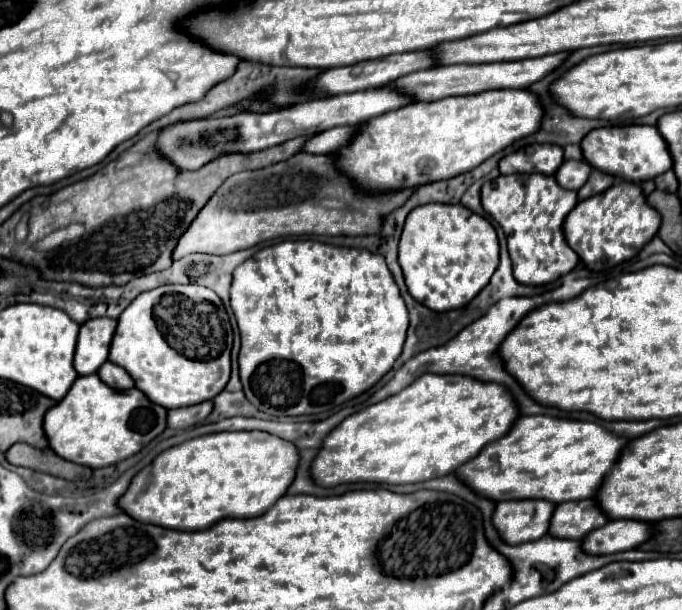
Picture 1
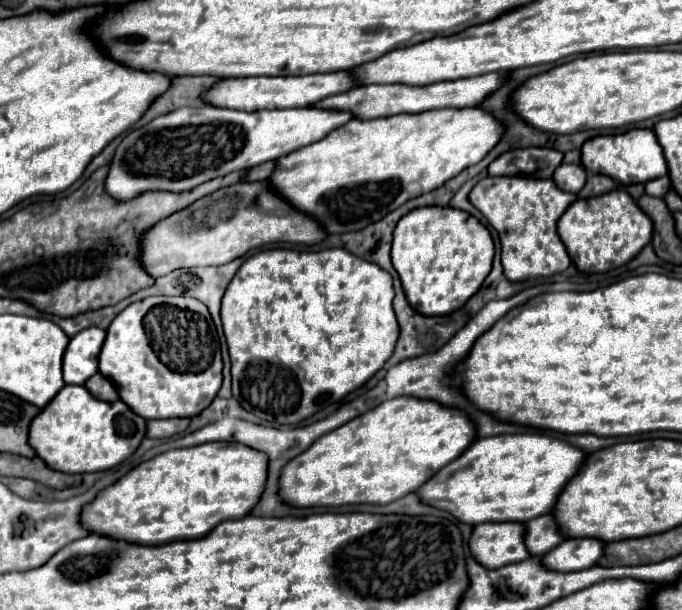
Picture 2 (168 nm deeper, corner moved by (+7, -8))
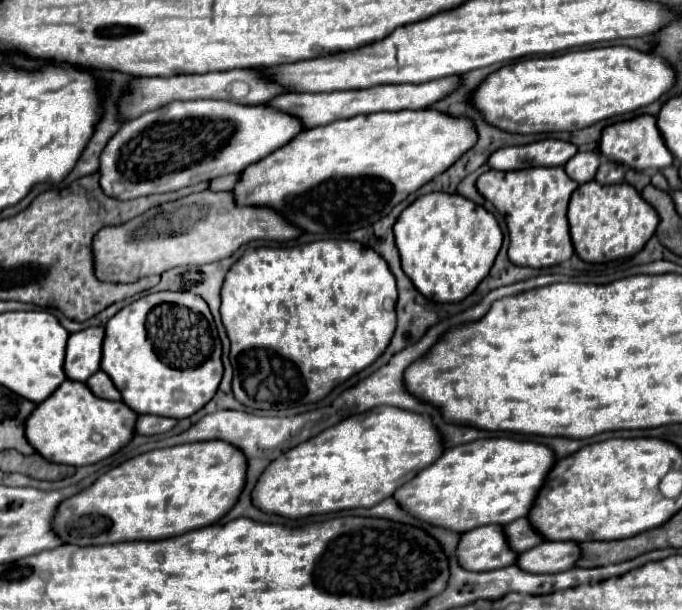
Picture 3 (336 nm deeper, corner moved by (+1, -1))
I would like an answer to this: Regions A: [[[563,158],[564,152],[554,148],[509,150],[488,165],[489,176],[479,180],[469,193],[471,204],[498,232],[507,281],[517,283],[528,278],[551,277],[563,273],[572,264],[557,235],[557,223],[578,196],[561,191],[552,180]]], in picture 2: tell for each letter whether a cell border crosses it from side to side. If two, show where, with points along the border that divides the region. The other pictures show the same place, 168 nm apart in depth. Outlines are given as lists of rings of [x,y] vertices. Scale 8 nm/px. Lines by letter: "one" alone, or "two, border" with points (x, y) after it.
A: two, border (489, 176), (521, 174), (551, 179)

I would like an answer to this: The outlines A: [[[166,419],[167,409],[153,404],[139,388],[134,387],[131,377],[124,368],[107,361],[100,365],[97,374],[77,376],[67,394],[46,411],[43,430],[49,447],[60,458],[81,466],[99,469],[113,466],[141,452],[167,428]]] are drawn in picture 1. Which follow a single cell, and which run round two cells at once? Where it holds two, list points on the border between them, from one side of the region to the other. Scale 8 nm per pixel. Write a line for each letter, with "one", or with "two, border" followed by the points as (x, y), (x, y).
A: two, border (97, 374), (105, 383), (117, 390), (126, 390), (129, 387), (133, 387)

